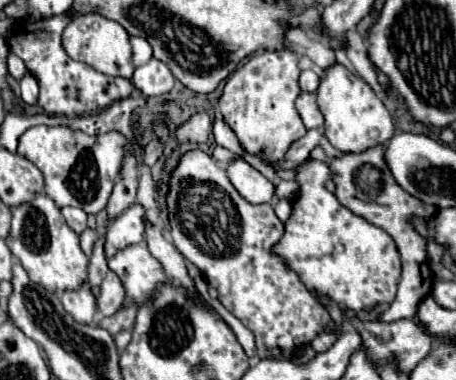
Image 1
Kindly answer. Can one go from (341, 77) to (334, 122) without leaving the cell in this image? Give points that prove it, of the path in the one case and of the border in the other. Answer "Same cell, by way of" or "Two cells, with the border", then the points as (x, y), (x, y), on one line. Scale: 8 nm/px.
Same cell, by way of (336, 100)

